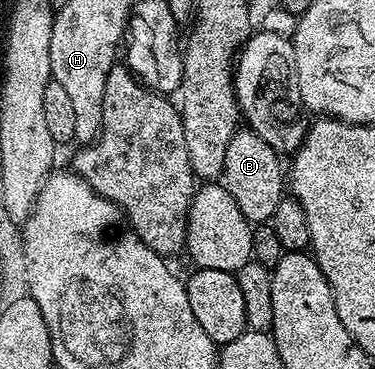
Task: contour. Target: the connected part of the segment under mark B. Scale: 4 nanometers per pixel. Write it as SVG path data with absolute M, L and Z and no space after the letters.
M249 128L238 129L232 136L225 153L221 182L248 222L268 223L285 196L285 170L284 167L282 170L281 162L276 150Z

